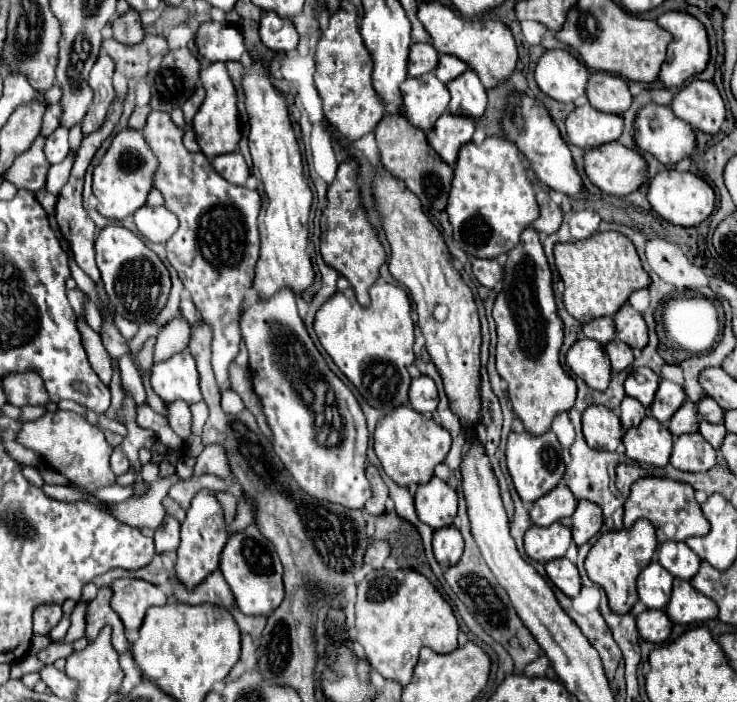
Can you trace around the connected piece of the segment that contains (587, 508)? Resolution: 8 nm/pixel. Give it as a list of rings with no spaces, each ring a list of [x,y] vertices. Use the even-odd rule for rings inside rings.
[[[578,502],[572,516],[560,520],[564,526],[572,530],[572,538],[576,546],[586,544],[602,526],[602,510],[592,502]]]

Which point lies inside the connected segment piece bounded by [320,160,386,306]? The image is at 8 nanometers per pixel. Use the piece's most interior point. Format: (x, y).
(348, 244)

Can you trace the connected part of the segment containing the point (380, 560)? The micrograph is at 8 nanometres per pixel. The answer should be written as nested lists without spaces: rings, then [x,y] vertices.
[[[374,540],[368,546],[366,554],[364,554],[364,564],[372,566],[372,568],[382,568],[386,558],[388,558],[388,554],[390,554],[390,546],[386,542],[382,542],[382,540]]]

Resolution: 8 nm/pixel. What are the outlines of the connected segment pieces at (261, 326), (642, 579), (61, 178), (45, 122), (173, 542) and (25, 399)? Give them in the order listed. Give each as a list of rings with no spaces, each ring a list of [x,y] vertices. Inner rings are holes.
[[[282,290],[282,294],[278,294],[274,302],[266,302],[266,306],[262,306],[262,302],[254,302],[250,308],[244,310],[240,328],[242,328],[242,338],[246,340],[250,352],[252,388],[260,400],[262,412],[272,430],[274,452],[282,460],[284,468],[298,482],[298,486],[302,486],[302,490],[306,490],[306,494],[310,494],[312,498],[328,500],[350,510],[364,508],[372,492],[364,474],[366,446],[356,444],[358,430],[354,416],[348,408],[348,398],[354,398],[354,394],[328,368],[328,364],[316,350],[302,318],[298,316],[294,294],[286,294],[286,290]],[[328,478],[332,478],[330,484],[326,482]]]
[[[656,560],[650,562],[638,576],[638,598],[646,608],[664,610],[666,602],[670,600],[672,580],[674,576],[666,572]]]
[[[68,156],[64,162],[50,166],[50,170],[46,174],[46,186],[44,186],[48,192],[52,192],[52,194],[58,194],[60,192],[60,188],[66,184],[66,178],[70,174],[72,162],[74,162],[74,158]]]
[[[54,104],[54,106],[50,106],[50,108],[46,110],[46,114],[44,114],[44,118],[42,118],[42,130],[40,130],[42,136],[48,136],[54,128],[58,128],[58,124],[60,124],[60,114],[62,114],[60,104]]]
[[[166,516],[164,524],[160,528],[156,528],[154,544],[156,544],[156,554],[176,552],[178,544],[180,544],[180,522],[172,516]]]
[[[34,372],[26,374],[6,374],[2,380],[2,388],[6,394],[6,400],[14,406],[44,406],[48,402],[46,390],[42,386],[42,378],[38,378]]]

